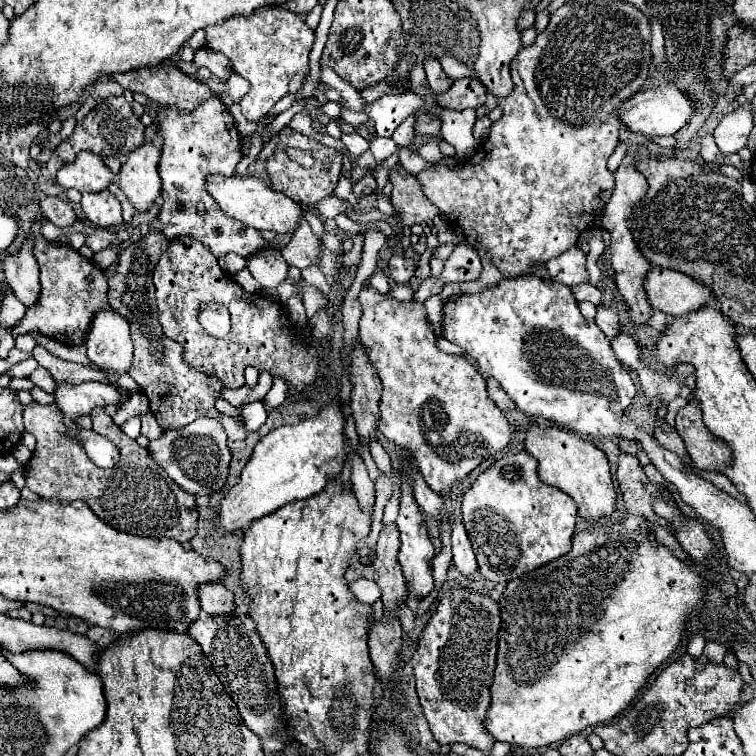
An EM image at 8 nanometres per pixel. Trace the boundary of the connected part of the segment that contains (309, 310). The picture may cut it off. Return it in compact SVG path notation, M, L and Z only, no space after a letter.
M301 282L301 286L303 286L303 294L301 297L302 300L305 300L306 316L310 319L315 312L329 304L329 299L323 296L323 294L319 294L313 286L309 286L305 282Z

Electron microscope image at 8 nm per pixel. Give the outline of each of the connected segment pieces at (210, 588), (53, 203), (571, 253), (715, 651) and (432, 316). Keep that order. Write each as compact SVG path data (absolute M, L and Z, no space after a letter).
M207 582L197 588L199 602L203 614L217 616L217 614L229 614L233 612L233 592L227 590L221 582Z
M45 196L43 200L39 200L39 206L43 210L43 216L49 218L59 228L65 228L77 220L71 204L61 200L59 196Z
M579 246L569 248L561 256L549 260L545 264L549 280L561 282L567 286L577 286L587 280L587 268L585 268L585 252Z
M709 642L703 650L703 656L709 658L713 664L723 664L723 656L725 656L725 646L719 642Z
M431 296L429 300L425 300L425 308L427 308L427 314L429 314L429 320L433 322L433 324L439 324L439 320L441 320L441 312L443 312L443 300L441 300L441 296Z

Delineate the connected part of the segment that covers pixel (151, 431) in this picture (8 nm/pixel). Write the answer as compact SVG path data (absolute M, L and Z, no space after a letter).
M145 412L145 414L139 414L141 420L143 420L143 428L141 428L141 434L145 434L149 440L155 440L161 436L161 430L157 428L157 422L155 422L155 416L151 412Z

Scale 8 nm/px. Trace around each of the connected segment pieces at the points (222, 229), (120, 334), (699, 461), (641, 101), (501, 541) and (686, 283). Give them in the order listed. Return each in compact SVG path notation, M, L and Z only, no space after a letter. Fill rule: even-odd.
M211 98L205 104L201 104L201 108L189 114L181 112L179 108L161 108L161 112L165 116L159 120L159 134L163 136L163 152L159 160L159 176L163 180L159 232L167 240L173 240L177 236L193 236L205 246L209 246L215 258L229 252L235 252L243 258L251 258L259 250L269 246L269 242L261 236L259 230L249 228L233 218L227 218L221 212L219 204L205 190L205 176L231 176L235 174L235 168L243 158L239 132L229 110L217 98ZM197 204L205 206L203 216L199 216Z
M115 310L97 312L91 328L85 336L87 358L99 368L113 368L127 372L131 366L133 344L129 334L129 322Z
M697 402L687 404L675 418L675 428L685 442L685 450L693 464L705 472L721 472L733 462L733 452L727 444L717 440L703 422L703 412Z
M663 84L657 88L649 88L645 92L637 92L617 110L619 120L633 132L641 132L647 136L673 136L679 128L683 128L695 112L695 102L679 92L673 84Z
M529 452L507 454L499 458L491 468L487 468L463 496L461 514L463 514L463 526L471 540L473 552L477 556L479 572L483 578L495 584L505 584L513 578L519 578L525 572L531 572L569 552L571 536L577 520L577 508L573 498L567 496L563 490L547 486L539 480L537 460Z
M655 266L649 272L645 288L651 306L669 316L685 316L697 312L697 308L715 304L715 294L709 286L701 284L693 276L665 270L661 266Z

